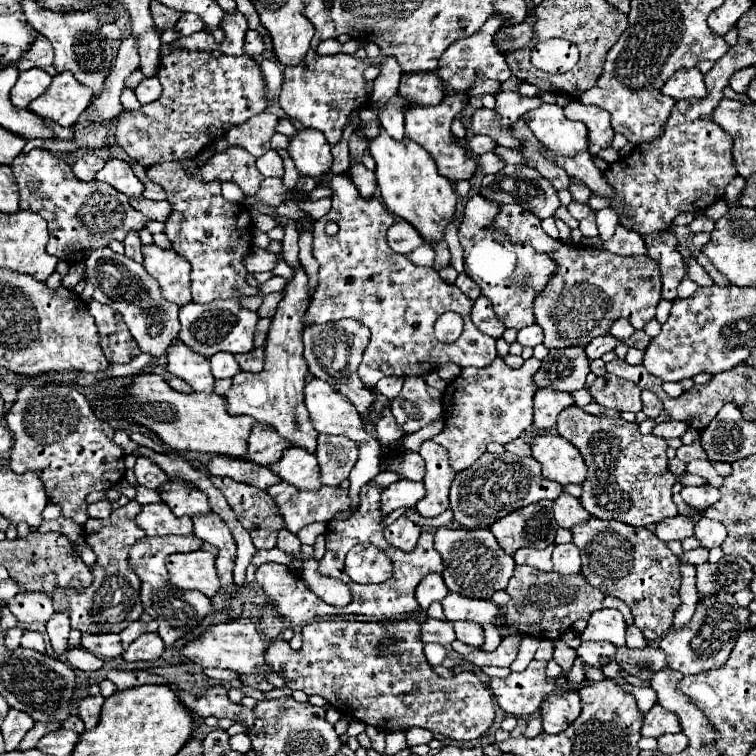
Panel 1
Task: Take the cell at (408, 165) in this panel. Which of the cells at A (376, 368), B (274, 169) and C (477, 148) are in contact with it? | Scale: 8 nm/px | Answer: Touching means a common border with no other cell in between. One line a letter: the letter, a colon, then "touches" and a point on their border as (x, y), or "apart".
A: touches (387, 209)
B: apart
C: apart

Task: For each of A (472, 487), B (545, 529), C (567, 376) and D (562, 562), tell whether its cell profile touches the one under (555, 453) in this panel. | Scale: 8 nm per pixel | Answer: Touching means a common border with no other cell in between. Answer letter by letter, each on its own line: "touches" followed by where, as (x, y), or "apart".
A: touches (541, 472)
B: apart
C: apart
D: apart

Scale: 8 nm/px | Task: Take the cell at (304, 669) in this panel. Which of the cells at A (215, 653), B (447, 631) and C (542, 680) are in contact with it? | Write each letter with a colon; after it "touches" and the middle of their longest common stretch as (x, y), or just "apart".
A: touches (270, 668)
B: touches (419, 634)
C: touches (492, 694)

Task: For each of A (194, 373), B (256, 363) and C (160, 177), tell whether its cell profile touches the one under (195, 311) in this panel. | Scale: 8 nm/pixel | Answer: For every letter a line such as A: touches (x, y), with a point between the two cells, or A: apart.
A: touches (191, 349)
B: touches (244, 354)
C: touches (214, 300)

